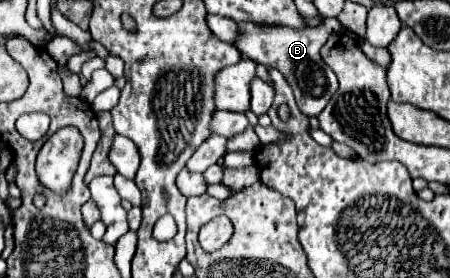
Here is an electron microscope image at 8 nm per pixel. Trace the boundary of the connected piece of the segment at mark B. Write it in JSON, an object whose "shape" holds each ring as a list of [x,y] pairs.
{"shape":[[[324,18],[320,26],[304,28],[304,30],[280,28],[280,26],[268,28],[268,26],[256,26],[250,22],[238,22],[238,24],[240,24],[240,36],[234,46],[242,54],[246,54],[250,60],[278,68],[286,76],[288,84],[292,86],[300,112],[306,116],[318,116],[326,108],[330,96],[338,90],[336,74],[324,64],[320,56],[320,48],[326,44],[332,32],[342,30],[340,22],[336,18]]]}

